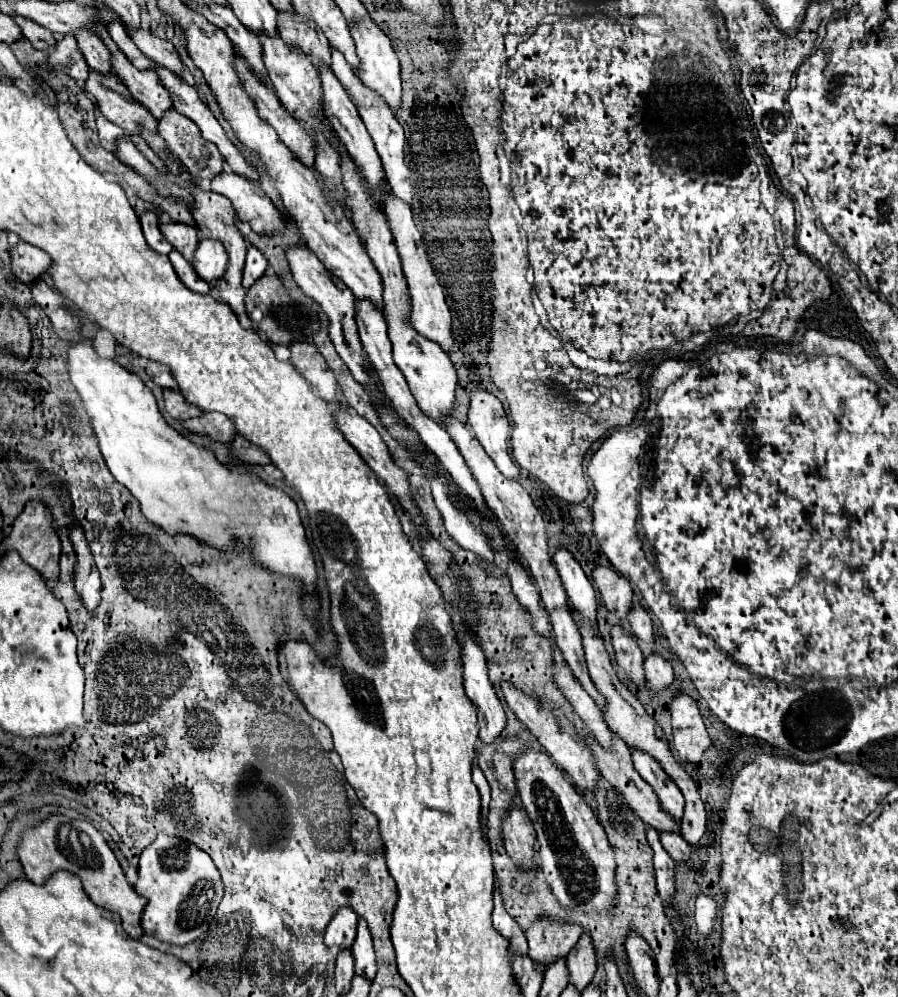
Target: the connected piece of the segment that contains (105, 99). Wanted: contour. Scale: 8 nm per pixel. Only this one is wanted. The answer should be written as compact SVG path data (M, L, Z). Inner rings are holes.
M90 72L90 78L86 80L86 92L98 102L102 114L126 132L140 134L138 130L142 126L150 132L156 132L158 120L150 116L150 112L146 112L146 108L142 108L142 104L130 96L130 90L114 76Z

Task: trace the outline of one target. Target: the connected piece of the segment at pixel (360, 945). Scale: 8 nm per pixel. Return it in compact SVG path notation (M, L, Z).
M358 920L358 934L352 944L352 952L356 958L356 974L374 978L376 976L376 956L374 956L374 946L372 946L372 936L366 926L366 920Z

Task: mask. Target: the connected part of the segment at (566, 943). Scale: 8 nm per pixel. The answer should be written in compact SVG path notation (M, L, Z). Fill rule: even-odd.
M540 916L540 918L528 928L528 932L526 932L528 946L530 946L528 954L530 954L530 958L532 958L540 968L544 968L544 966L552 964L558 956L566 956L566 954L572 950L572 946L578 942L580 936L582 936L582 926L580 926L580 924L558 922L558 920L554 920L554 918L550 918L550 916Z

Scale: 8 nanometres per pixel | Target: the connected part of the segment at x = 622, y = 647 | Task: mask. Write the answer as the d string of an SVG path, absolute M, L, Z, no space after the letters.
M614 626L610 630L612 646L616 650L616 664L630 676L636 690L644 688L644 656L630 632L624 626Z

